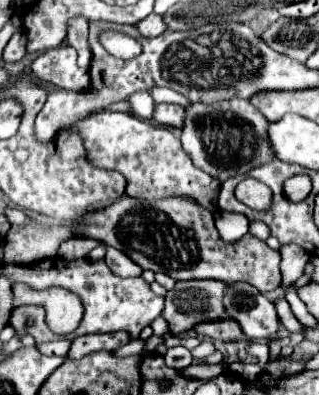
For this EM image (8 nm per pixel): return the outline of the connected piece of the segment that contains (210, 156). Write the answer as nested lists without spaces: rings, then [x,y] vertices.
[[[231,99],[213,105],[193,103],[187,107],[181,143],[193,163],[201,167],[201,171],[225,181],[233,175],[247,175],[249,171],[275,159],[273,149],[269,147],[267,125],[269,121],[251,105],[251,101],[245,99]]]

